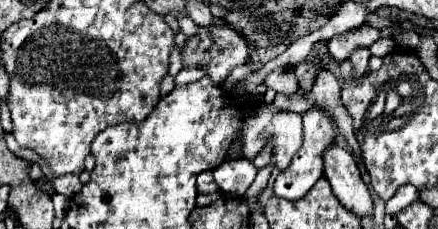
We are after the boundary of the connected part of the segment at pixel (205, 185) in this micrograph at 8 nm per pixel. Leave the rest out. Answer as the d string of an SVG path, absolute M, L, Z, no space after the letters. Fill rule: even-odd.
M208 171L198 175L196 185L198 185L198 193L204 193L204 195L210 195L210 193L216 193L218 191L218 185L212 181L212 175Z

